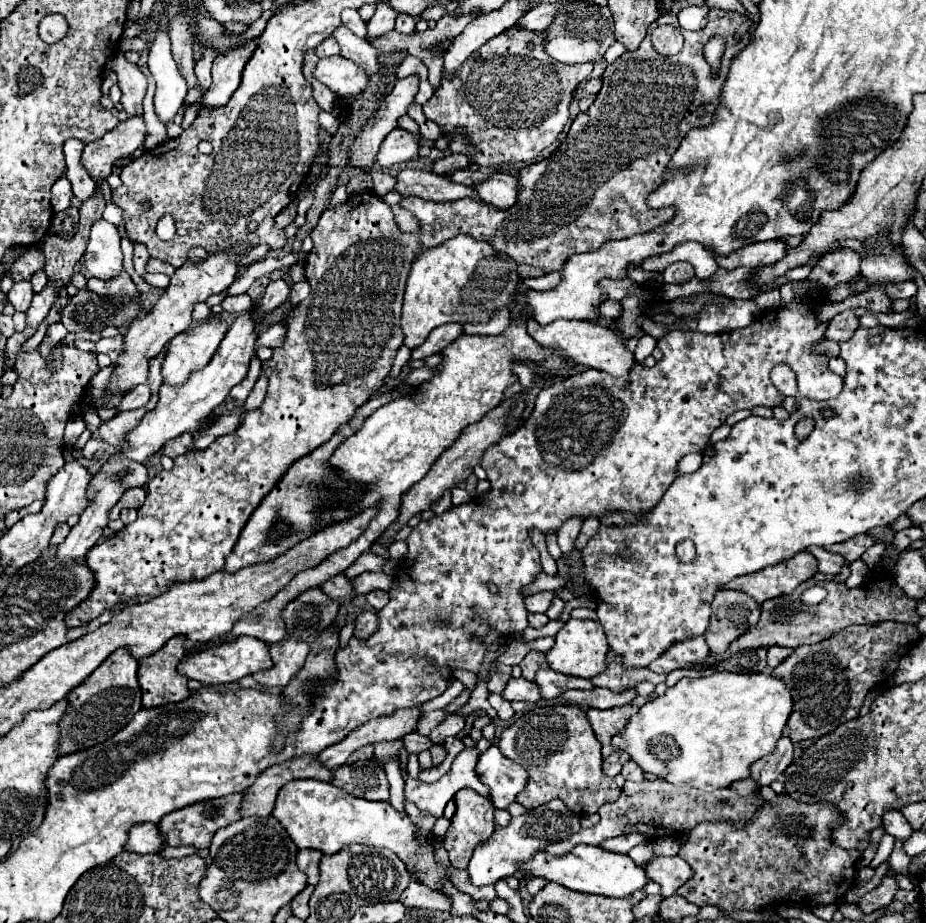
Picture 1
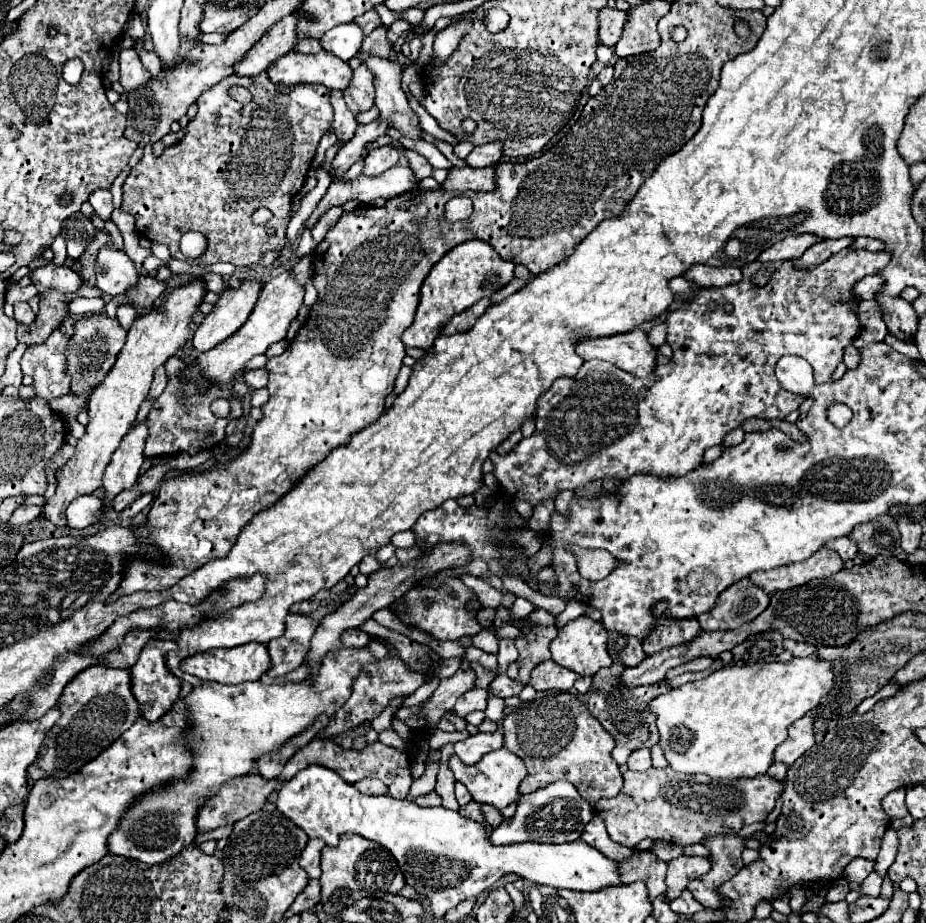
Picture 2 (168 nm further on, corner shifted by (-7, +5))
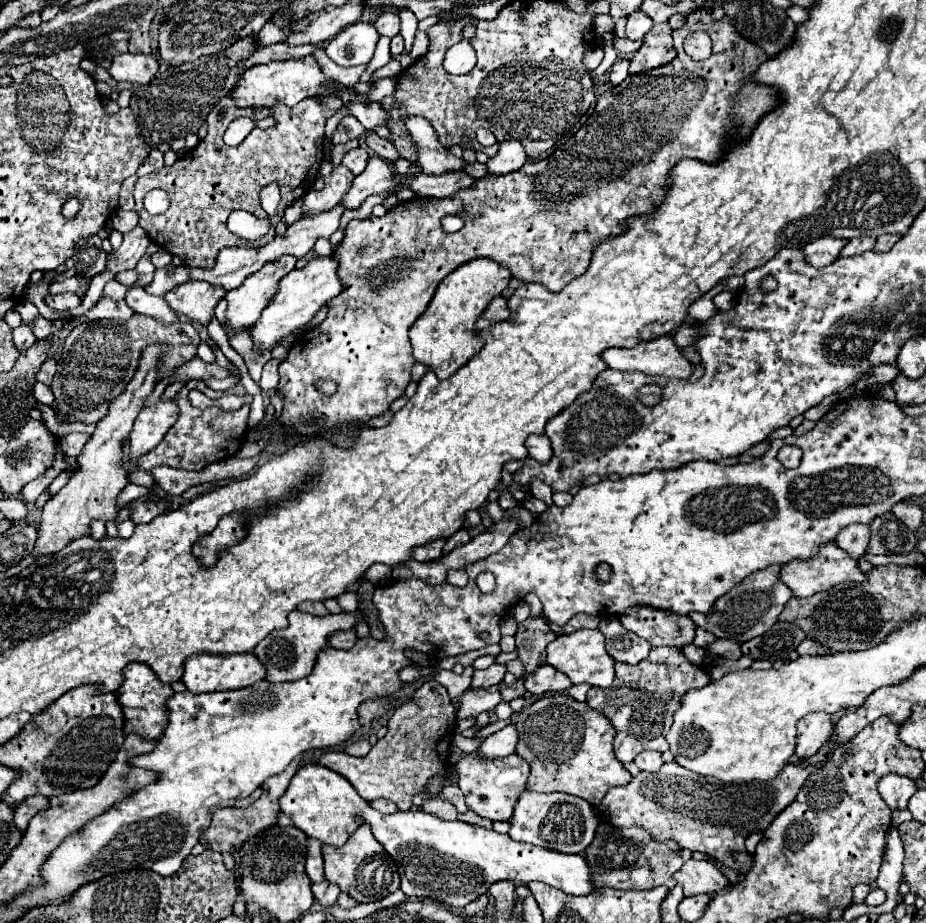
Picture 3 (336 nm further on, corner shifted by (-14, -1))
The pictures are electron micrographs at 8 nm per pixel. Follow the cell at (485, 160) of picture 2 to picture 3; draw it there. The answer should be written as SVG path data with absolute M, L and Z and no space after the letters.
M512 139L512 141L500 143L498 153L488 159L486 167L488 167L488 173L492 175L506 175L520 169L520 165L524 163L526 163L526 153L522 149L522 143Z

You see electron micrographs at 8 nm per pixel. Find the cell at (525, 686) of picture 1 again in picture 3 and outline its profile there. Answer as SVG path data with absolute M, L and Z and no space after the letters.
M492 685L488 689L468 689L462 695L462 705L458 709L458 719L478 717L484 711L492 711L498 703L502 703L500 685Z

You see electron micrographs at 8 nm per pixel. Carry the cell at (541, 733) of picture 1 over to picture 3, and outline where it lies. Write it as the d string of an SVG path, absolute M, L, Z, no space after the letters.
M566 693L540 697L516 715L514 725L520 735L516 753L530 765L530 777L526 785L528 791L562 791L582 797L596 807L610 787L628 785L632 779L624 765L614 757L612 723L602 713Z

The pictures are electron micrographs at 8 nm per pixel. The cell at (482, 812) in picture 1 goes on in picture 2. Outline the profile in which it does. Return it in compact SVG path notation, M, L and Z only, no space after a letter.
M471 801L471 803L467 803L465 807L461 807L459 809L459 813L463 815L463 817L469 817L469 819L473 819L473 821L479 821L479 823L485 823L485 819L483 819L483 815L481 815L481 805L479 803L475 803L475 801Z

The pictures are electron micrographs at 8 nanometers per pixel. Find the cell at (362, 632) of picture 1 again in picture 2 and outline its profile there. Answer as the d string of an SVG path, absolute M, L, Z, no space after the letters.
M359 627L357 629L349 629L349 631L345 631L345 635L341 635L341 643L343 643L343 647L361 649L361 647L365 647L369 643L369 635L363 633Z

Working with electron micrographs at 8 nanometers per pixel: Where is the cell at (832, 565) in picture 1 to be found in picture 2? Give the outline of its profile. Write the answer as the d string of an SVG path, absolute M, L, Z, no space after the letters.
M849 535L847 537L841 537L841 539L831 539L827 543L827 547L833 549L833 551L837 551L843 561L853 559L857 555L857 543L853 543L853 539L849 539Z

